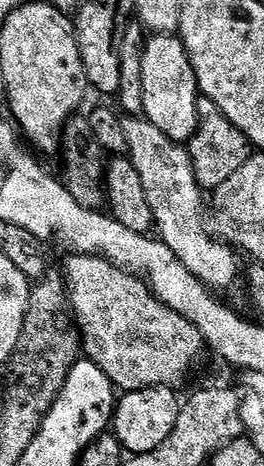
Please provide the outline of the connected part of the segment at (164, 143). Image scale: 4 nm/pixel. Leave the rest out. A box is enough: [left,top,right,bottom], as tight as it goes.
[121,116,240,291]

